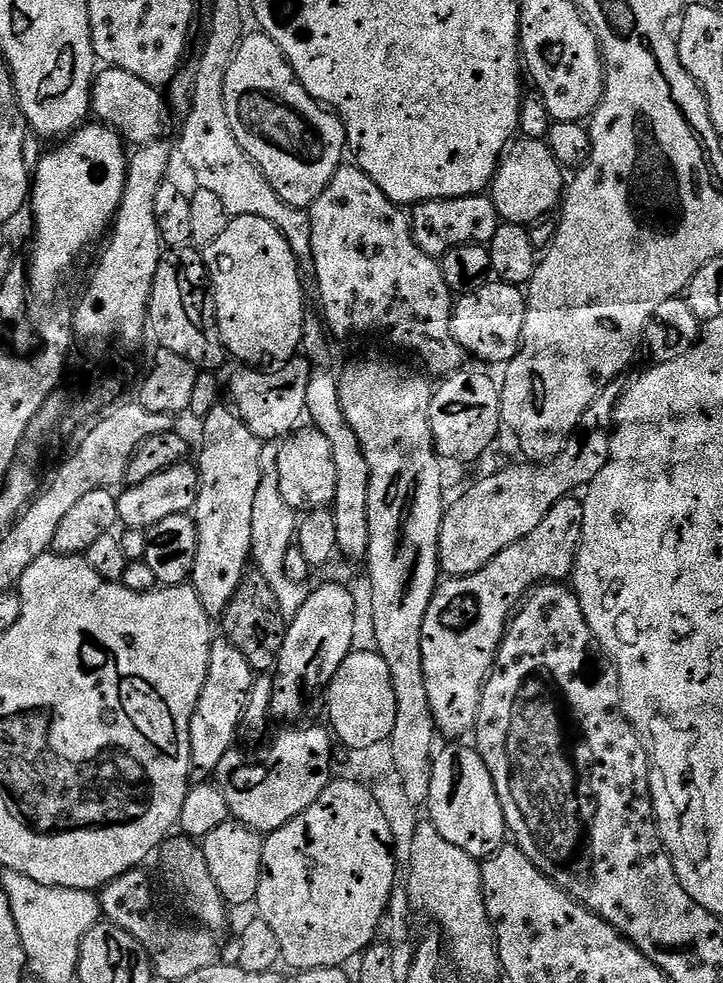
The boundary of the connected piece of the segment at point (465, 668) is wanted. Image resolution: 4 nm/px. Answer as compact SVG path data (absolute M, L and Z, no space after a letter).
M565 498L559 500L550 510L550 514L546 514L546 518L542 518L542 522L538 522L538 526L534 526L534 530L530 530L530 534L526 534L526 538L514 542L514 546L506 546L506 550L502 550L502 554L498 554L482 570L478 570L469 576L453 576L437 584L436 592L430 598L430 606L426 610L426 622L422 622L422 670L426 674L426 694L430 694L430 710L436 723L436 731L441 737L460 738L463 737L460 736L463 732L471 733L475 729L476 715L482 702L484 684L488 680L488 675L492 673L492 667L496 665L496 655L500 649L500 643L504 640L504 629L508 627L514 613L533 588L549 582L564 582L571 577L572 570L576 566L576 552L580 548L580 531L583 521L584 505L579 499Z

